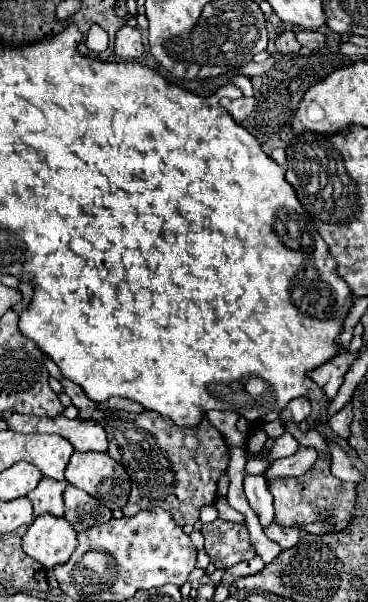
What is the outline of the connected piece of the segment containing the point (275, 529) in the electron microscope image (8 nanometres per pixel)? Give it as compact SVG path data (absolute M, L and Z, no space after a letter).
M271 522L271 524L265 528L267 538L275 540L281 548L291 548L291 546L295 546L297 540L299 540L299 532L301 532L299 528L283 528L283 526L279 526L277 522Z

